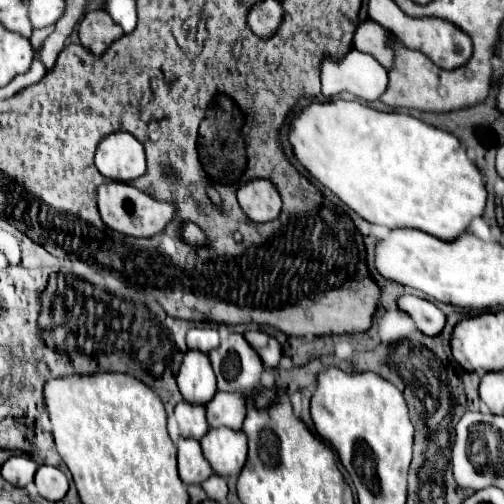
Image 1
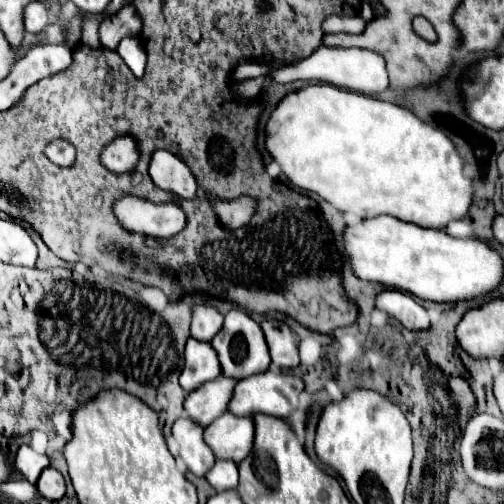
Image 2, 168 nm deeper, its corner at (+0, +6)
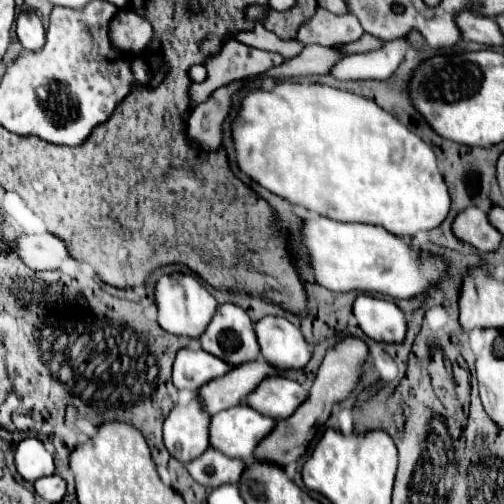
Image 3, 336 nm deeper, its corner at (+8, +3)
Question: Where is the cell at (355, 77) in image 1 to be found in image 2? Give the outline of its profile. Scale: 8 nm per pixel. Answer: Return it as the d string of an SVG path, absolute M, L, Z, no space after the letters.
M320 45L320 49L316 49L316 53L312 53L312 57L302 59L298 65L290 65L290 67L282 67L282 69L274 69L270 65L256 65L256 63L238 63L232 71L232 78L236 81L242 79L252 79L252 77L264 77L266 81L278 81L278 83L292 83L296 79L318 79L324 83L332 83L336 87L344 87L350 91L360 91L366 95L376 95L382 93L384 89L388 89L388 73L386 73L386 65L382 55L368 51L368 49L356 49L356 47L328 47L328 45Z

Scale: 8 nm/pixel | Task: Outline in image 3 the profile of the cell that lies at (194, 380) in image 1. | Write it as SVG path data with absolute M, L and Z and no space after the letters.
M182 348L176 354L172 380L178 390L198 392L204 384L218 376L224 376L230 370L230 364L224 364L224 360L204 352L202 348Z

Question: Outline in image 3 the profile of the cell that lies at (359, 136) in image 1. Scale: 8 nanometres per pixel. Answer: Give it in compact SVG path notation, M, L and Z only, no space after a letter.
M278 82L272 90L248 92L232 120L238 168L256 184L290 204L304 206L338 222L362 222L386 228L400 238L436 228L450 210L450 196L428 144L372 100L324 84Z

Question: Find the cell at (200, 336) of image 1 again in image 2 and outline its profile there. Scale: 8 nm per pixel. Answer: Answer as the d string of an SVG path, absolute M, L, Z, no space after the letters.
M198 305L192 315L192 337L198 341L212 341L224 323L222 313L210 305Z

